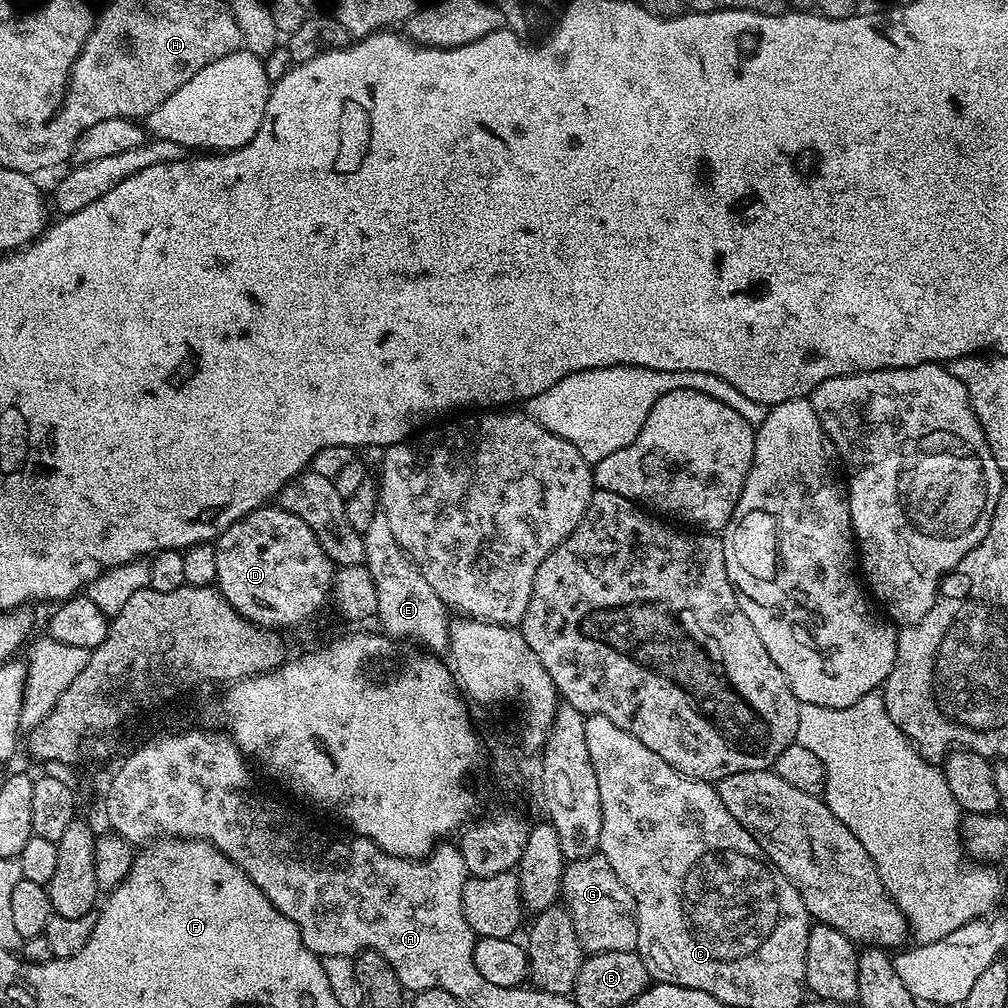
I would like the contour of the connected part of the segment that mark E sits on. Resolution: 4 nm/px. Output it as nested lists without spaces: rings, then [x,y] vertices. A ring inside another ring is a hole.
[[[382,514],[376,515],[370,522],[370,528],[363,534],[364,563],[370,578],[373,579],[377,592],[375,615],[389,637],[405,636],[408,640],[417,640],[420,644],[432,648],[433,653],[440,654],[449,647],[448,627],[450,623],[449,609],[430,590],[426,578],[416,569],[411,558],[402,551],[390,530],[390,522]]]

